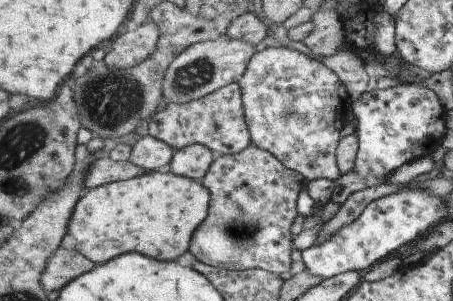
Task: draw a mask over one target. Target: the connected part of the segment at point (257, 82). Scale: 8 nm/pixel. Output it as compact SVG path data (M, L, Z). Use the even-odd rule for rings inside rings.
M270 47L256 53L238 81L244 101L245 117L253 145L276 155L289 169L304 175L308 182L327 179L332 185L342 177L337 153L342 129L350 116L353 103L340 77L318 59L287 47Z

